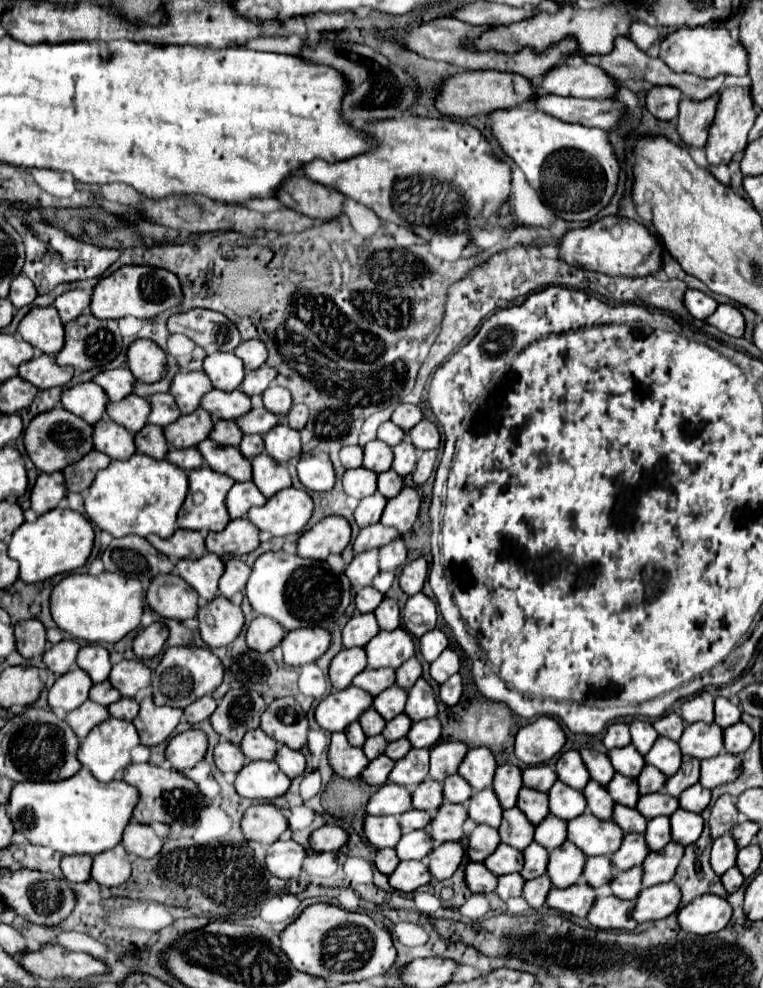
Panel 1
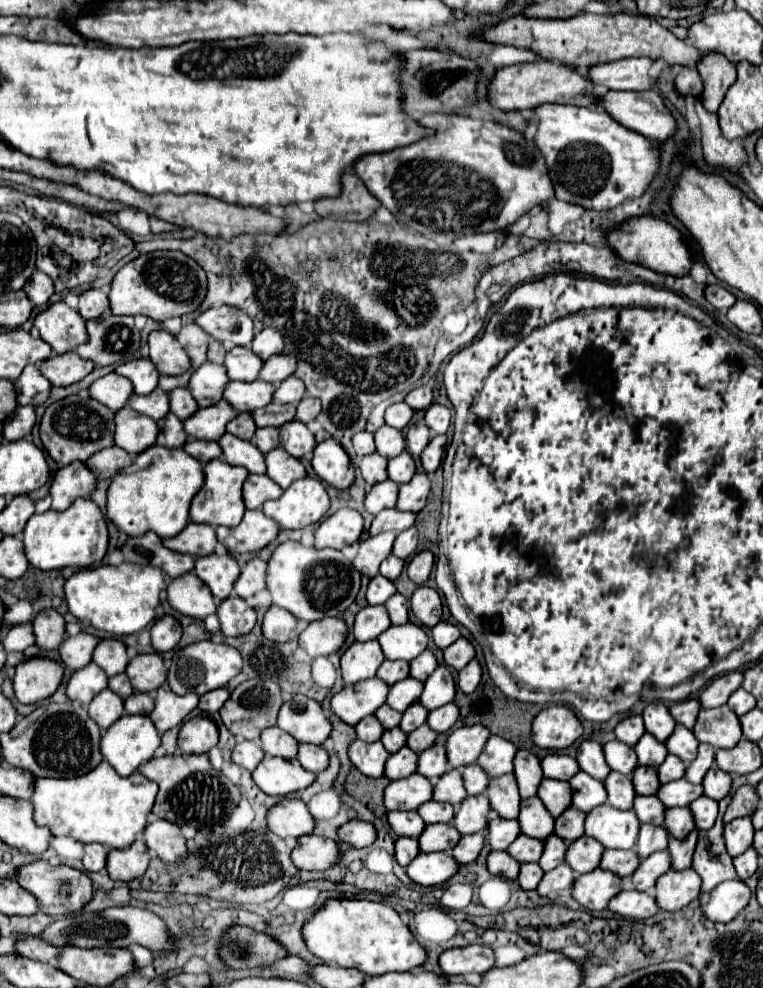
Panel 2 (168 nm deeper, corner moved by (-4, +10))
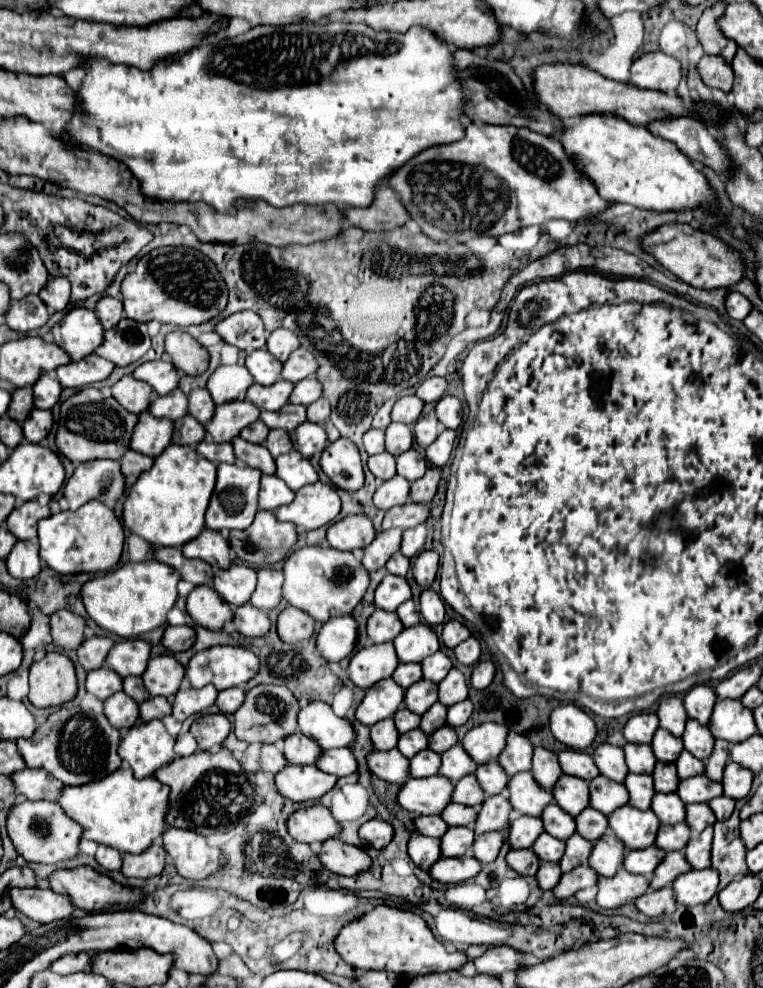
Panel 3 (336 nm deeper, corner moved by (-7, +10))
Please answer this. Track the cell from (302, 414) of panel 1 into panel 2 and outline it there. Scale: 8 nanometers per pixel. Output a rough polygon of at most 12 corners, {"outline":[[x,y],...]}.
{"outline":[[307,396],[297,406],[297,420],[315,420],[321,400]]}

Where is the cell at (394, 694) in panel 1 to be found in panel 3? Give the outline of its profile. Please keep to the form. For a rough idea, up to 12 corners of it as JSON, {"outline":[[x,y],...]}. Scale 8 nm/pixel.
{"outline":[[414,682],[404,692],[404,706],[424,714],[438,700],[438,686]]}

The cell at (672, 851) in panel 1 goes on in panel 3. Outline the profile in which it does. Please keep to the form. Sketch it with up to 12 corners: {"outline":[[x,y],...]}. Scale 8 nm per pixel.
{"outline":[[712,826],[690,838],[684,854],[694,870],[710,868]]}

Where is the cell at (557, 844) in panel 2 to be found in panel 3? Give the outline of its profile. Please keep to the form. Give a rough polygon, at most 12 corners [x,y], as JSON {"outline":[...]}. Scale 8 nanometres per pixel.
{"outline":[[572,834],[566,840],[560,870],[570,872],[588,860],[592,842]]}

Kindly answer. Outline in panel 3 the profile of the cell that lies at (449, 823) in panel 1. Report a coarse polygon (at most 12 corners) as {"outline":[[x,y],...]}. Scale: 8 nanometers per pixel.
{"outline":[[506,796],[486,798],[472,830],[506,830],[512,806]]}

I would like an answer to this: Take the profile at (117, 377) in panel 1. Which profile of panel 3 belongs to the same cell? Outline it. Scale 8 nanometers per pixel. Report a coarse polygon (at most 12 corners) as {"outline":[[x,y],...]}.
{"outline":[[166,358],[144,362],[132,372],[164,396],[174,390],[178,370]]}

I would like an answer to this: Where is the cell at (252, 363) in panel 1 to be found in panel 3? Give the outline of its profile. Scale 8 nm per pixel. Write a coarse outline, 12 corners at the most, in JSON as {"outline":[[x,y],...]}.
{"outline":[[274,330],[266,348],[280,360],[300,346],[296,334]]}

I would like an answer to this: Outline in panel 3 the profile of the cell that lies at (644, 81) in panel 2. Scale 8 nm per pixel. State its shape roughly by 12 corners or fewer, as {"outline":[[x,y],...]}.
{"outline":[[662,52],[632,62],[630,84],[672,92],[680,62]]}

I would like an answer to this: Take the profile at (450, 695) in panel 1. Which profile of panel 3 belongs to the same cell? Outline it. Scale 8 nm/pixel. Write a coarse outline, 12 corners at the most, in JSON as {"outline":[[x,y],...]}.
{"outline":[[490,660],[478,662],[470,684],[476,690],[492,682],[496,666]]}

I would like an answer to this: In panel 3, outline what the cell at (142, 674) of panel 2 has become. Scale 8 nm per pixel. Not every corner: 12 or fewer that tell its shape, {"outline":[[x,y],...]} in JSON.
{"outline":[[170,654],[152,656],[142,674],[152,696],[172,698],[184,666]]}

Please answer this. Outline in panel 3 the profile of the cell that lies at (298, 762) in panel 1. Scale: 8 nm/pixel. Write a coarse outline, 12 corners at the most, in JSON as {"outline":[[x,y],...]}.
{"outline":[[350,748],[324,750],[316,768],[334,776],[356,772]]}

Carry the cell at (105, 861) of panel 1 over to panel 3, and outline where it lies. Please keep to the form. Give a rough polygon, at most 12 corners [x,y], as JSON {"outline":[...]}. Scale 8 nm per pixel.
{"outline":[[160,838],[140,854],[122,856],[126,878],[150,878],[166,866]]}

